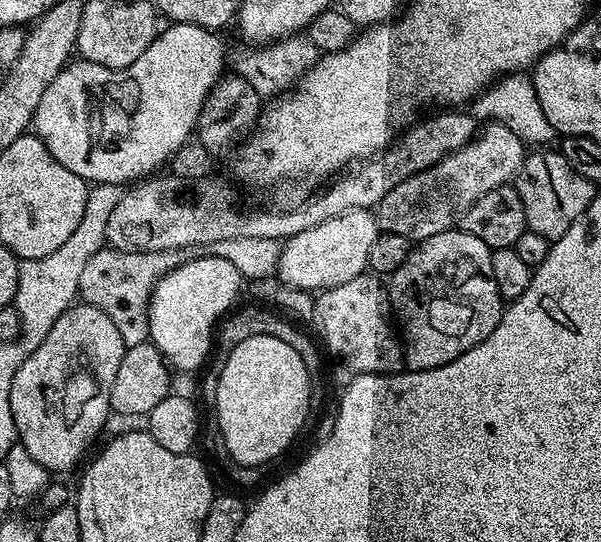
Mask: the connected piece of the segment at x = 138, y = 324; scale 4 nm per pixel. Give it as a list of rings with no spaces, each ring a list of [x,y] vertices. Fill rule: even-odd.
[[[210,243],[174,247],[173,250],[148,252],[118,251],[111,246],[102,247],[83,267],[79,278],[77,295],[82,302],[84,300],[88,305],[92,306],[91,309],[109,315],[110,320],[118,329],[118,334],[122,336],[125,347],[127,349],[133,348],[148,340],[147,306],[157,282],[168,274],[170,270],[177,269],[178,266],[184,265],[186,262],[196,261],[198,258],[212,257],[211,250]]]

